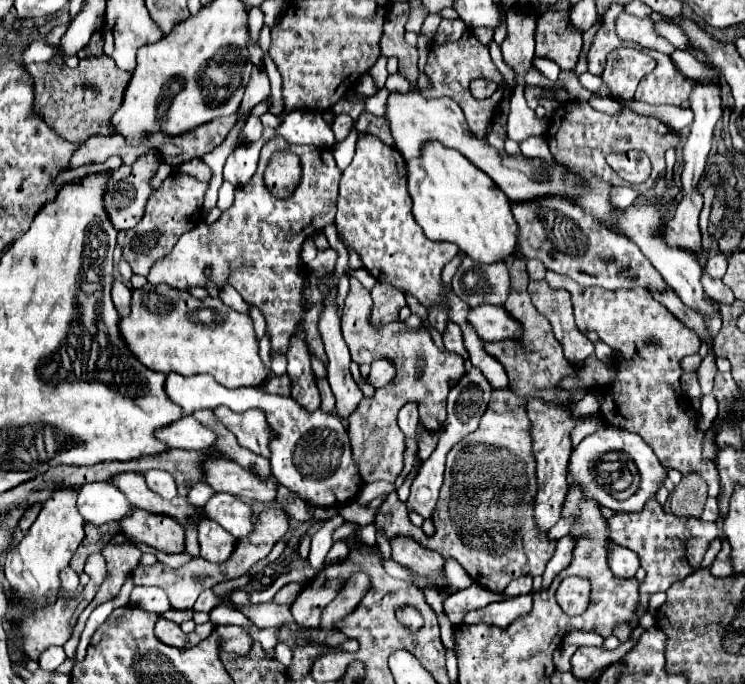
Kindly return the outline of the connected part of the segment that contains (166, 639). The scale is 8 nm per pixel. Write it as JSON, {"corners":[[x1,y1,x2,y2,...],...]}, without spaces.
{"corners":[[159,618,157,626,155,626,155,636,163,644,169,644,169,646,175,646,175,648,183,648,183,630,175,622]]}

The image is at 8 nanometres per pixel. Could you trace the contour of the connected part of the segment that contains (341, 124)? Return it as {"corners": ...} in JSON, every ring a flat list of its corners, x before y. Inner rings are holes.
{"corners":[[339,114,333,122,333,132,335,132,335,142,341,142,347,138,347,134,351,132,353,128,353,118,349,114]]}

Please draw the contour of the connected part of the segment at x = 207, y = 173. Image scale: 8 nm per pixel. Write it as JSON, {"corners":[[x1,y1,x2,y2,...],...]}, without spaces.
{"corners":[[201,160,185,162,183,166,179,166,179,170,185,172,185,174,189,174,189,176,195,176,201,182,209,182,211,179,211,170]]}

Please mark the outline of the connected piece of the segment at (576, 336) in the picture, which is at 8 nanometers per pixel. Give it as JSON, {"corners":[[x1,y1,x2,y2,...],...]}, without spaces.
{"corners":[[541,280,529,282,529,294,535,308,551,322,555,338,565,350,565,358,587,358,593,352,593,342,577,330,567,290,551,290,547,282]]}

